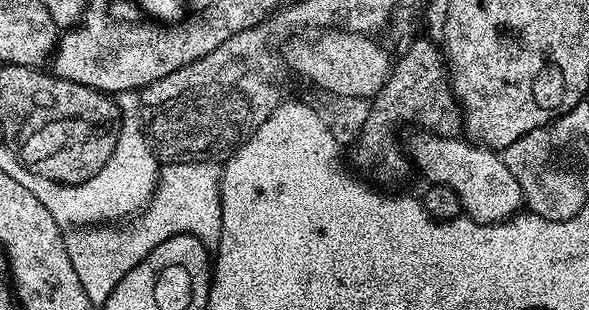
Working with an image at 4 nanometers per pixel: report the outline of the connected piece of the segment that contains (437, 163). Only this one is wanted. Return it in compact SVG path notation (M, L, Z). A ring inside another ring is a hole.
M419 133L409 150L410 158L428 184L444 183L461 201L463 211L478 223L501 223L512 218L524 206L521 185L509 173L502 154L480 147L463 137L450 139L444 135Z

